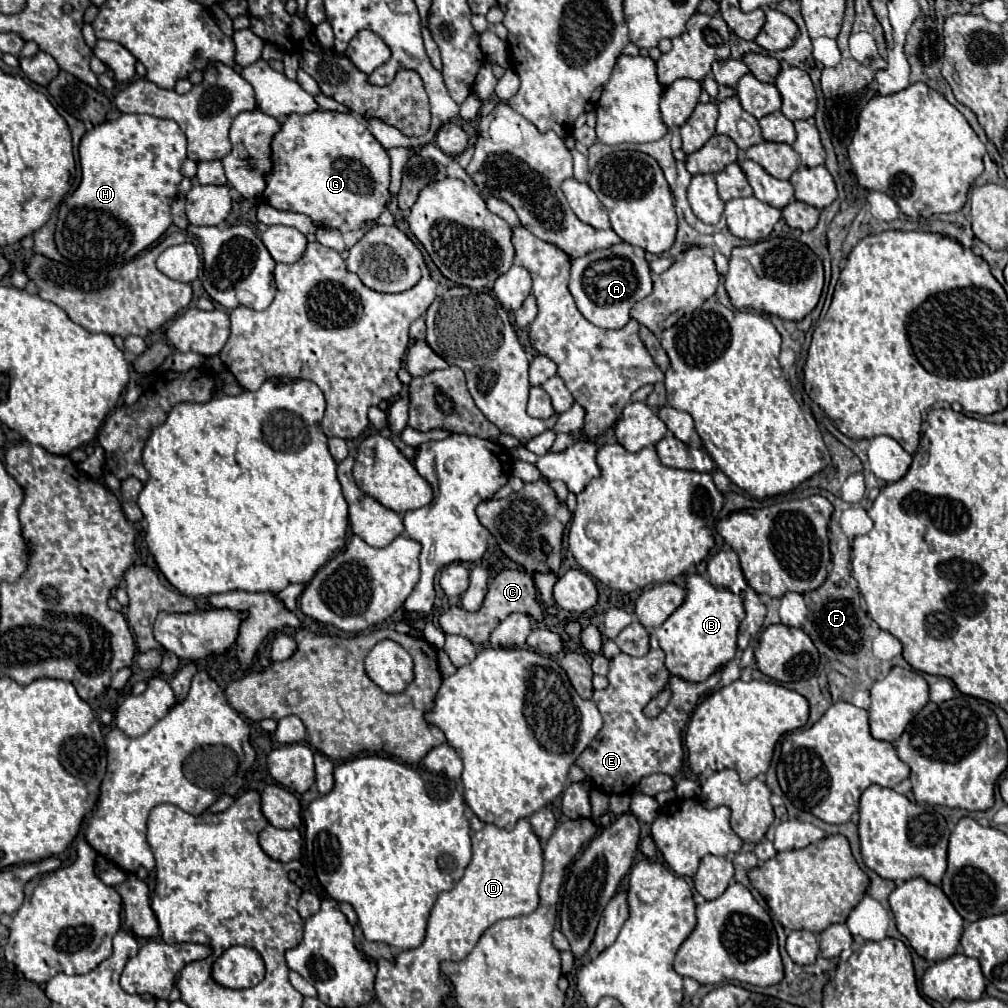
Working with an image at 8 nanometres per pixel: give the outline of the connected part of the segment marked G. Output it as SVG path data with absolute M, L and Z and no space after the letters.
M322 109L306 115L292 113L282 121L280 131L272 137L270 149L272 169L264 173L266 187L262 191L262 199L278 211L302 213L308 215L316 227L332 227L346 233L362 231L366 223L378 221L380 213L388 207L390 157L384 147L380 147L376 137L368 131L368 127L352 113Z

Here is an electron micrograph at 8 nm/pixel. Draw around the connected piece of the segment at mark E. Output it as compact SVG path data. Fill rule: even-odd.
M650 649L642 657L630 657L624 653L616 655L614 659L610 659L608 687L602 691L594 691L592 697L604 719L604 725L576 763L594 781L594 787L604 793L628 793L640 777L652 773L676 775L684 761L682 731L690 719L690 713L694 711L700 695L708 693L710 687L714 687L718 681L720 671L716 671L704 683L688 683L672 677L664 667L662 649ZM666 679L670 679L672 687L672 699L668 707L656 719L644 717L644 705L650 701L650 697L662 691Z

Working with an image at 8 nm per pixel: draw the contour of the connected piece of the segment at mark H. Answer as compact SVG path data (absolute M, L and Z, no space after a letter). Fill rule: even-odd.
M120 115L118 119L114 121L106 121L106 123L100 123L96 125L92 131L88 131L82 141L80 141L80 169L82 169L82 181L78 185L78 189L60 205L58 209L58 223L56 223L56 233L54 233L54 239L56 239L56 247L58 247L58 253L62 257L66 257L76 269L80 271L110 271L110 269L116 269L116 267L122 267L124 263L128 263L130 259L134 259L138 253L142 253L144 249L148 249L152 243L156 243L164 231L172 225L172 215L170 215L170 209L172 209L172 201L178 193L178 185L182 181L182 173L180 173L180 167L186 159L186 135L182 133L182 129L170 121L170 119L158 119L158 117L152 117L152 115ZM106 215L106 221L114 221L114 223L92 223L92 221L100 221L100 217Z

